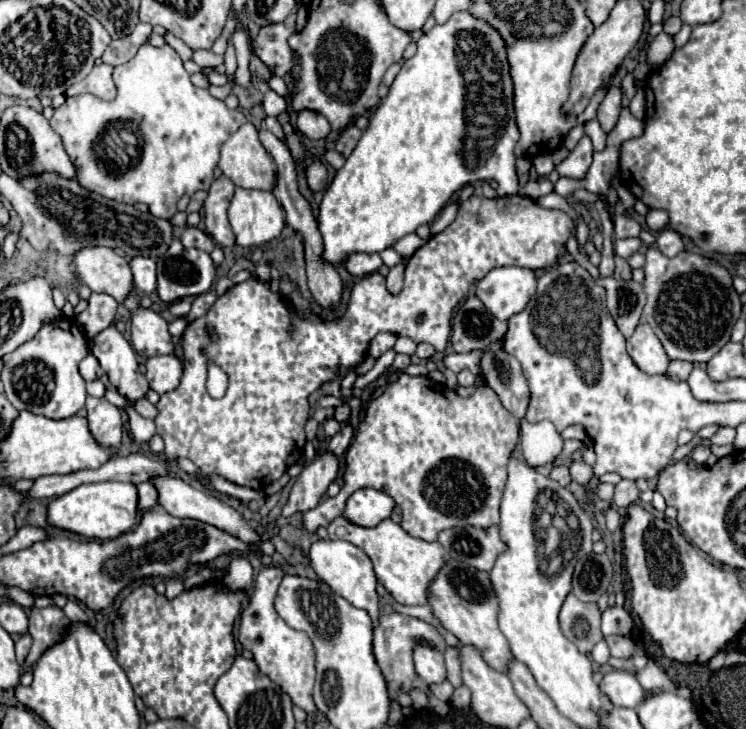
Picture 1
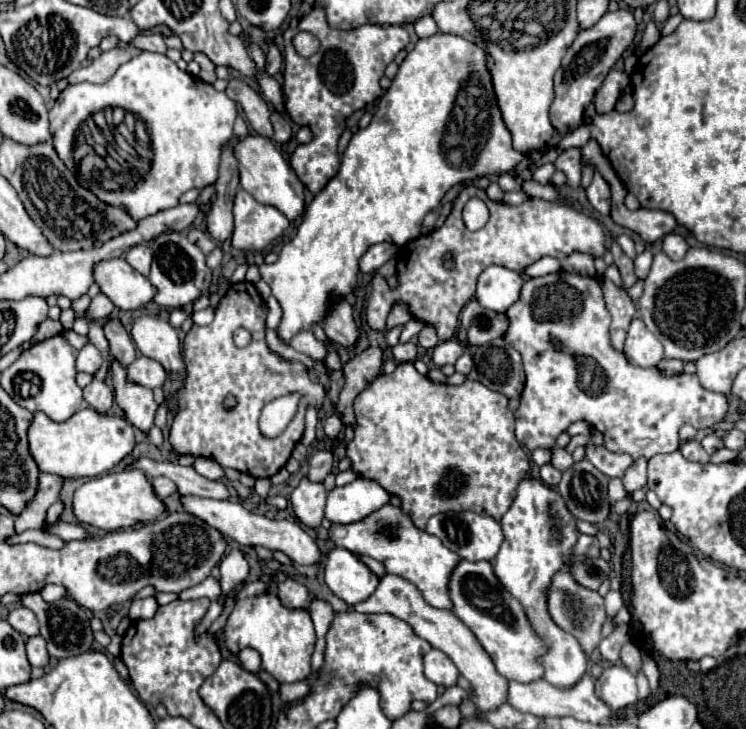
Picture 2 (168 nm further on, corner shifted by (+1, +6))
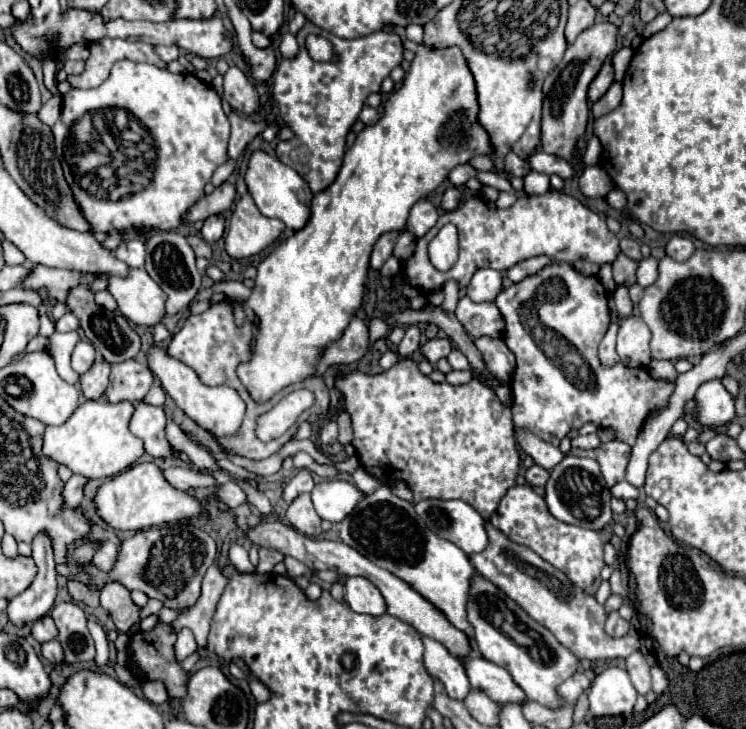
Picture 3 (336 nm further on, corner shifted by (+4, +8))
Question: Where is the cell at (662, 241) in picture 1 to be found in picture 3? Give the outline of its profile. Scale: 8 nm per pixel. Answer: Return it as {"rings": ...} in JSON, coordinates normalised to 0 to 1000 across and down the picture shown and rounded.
{"rings":[[[909,321],[901,324],[898,332],[893,335],[893,348],[895,348],[898,354],[903,354],[906,359],[917,359],[917,357],[922,357],[922,354],[928,351],[930,343],[933,343],[930,332],[922,329],[922,326],[917,326],[917,324],[909,324]]]}

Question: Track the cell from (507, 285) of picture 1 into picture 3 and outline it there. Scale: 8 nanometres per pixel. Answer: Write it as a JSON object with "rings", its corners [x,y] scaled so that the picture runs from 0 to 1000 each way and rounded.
{"rings":[[[649,368],[633,379],[625,403],[633,414],[660,414],[670,398],[673,398],[673,376],[668,370]]]}

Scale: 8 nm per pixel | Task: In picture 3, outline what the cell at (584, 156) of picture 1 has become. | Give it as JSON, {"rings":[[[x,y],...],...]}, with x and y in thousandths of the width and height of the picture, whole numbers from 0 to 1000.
{"rings":[[[721,206],[721,209],[716,209],[710,217],[708,217],[708,222],[710,222],[710,228],[713,228],[713,233],[718,230],[718,236],[727,236],[727,239],[748,239],[751,244],[764,244],[767,239],[769,239],[769,233],[767,233],[767,228],[759,222],[759,219],[753,219],[753,217],[748,217],[748,214],[740,214],[740,211],[732,211],[732,209],[727,209],[727,206]]]}

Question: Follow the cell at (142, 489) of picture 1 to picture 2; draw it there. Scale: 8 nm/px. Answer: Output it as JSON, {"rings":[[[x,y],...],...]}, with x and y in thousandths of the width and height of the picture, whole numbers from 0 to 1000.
{"rings":[[[221,653],[202,656],[202,667],[205,667],[205,672],[208,672],[208,678],[210,678],[213,683],[221,683],[221,680],[237,675],[237,667],[235,667],[227,656],[221,656]]]}

